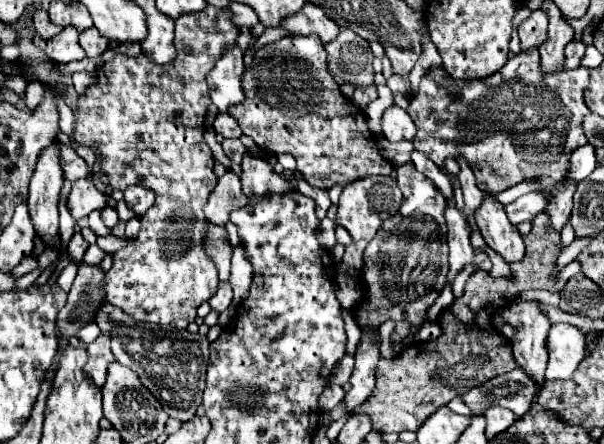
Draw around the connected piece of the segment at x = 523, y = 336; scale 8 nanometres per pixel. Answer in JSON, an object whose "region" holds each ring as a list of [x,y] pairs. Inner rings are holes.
{"region":[[[540,301],[512,303],[498,311],[498,315],[502,315],[504,321],[516,329],[512,337],[516,363],[544,385],[544,369],[548,361],[546,339],[552,323],[548,315],[540,309]]]}

